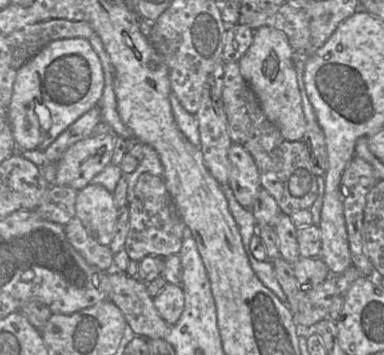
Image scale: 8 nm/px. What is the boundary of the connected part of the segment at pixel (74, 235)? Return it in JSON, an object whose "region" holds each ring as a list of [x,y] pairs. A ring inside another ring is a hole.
{"region":[[[78,217],[71,219],[64,230],[69,243],[89,265],[102,271],[114,269],[114,254],[111,249],[98,243]]]}

